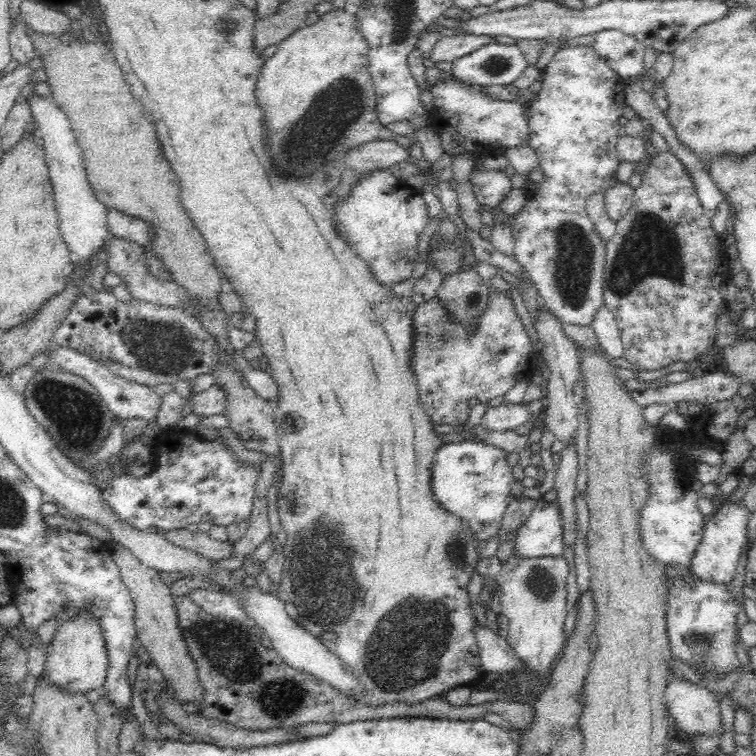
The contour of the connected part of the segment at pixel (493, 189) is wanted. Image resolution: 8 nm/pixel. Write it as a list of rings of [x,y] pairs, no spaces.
[[[474,170],[471,176],[472,187],[478,204],[484,207],[494,207],[512,189],[512,184],[508,176],[502,170],[488,170],[480,172]]]

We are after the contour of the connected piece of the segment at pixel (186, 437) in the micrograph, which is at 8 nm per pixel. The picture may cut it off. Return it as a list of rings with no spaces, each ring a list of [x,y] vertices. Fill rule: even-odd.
[[[175,427],[162,429],[151,448],[154,452],[151,472],[140,477],[118,473],[101,488],[103,503],[116,513],[120,523],[140,532],[155,532],[186,528],[193,523],[226,527],[249,520],[263,462],[243,462],[221,435],[205,440],[195,430]]]

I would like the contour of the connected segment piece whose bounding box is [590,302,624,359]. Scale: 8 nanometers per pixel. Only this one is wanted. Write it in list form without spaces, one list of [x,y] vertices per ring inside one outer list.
[[[603,302],[598,307],[590,325],[597,336],[598,344],[610,357],[614,359],[624,357],[624,345],[619,335],[619,328],[606,303]]]

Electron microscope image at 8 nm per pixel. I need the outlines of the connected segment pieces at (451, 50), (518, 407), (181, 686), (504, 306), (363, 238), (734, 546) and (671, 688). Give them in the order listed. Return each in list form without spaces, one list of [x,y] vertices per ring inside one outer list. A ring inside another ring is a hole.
[[[460,33],[452,36],[441,36],[431,49],[427,64],[438,62],[454,62],[457,58],[466,56],[478,50],[484,44],[494,42],[490,36],[476,36],[472,33]]]
[[[503,403],[496,408],[488,408],[484,418],[480,421],[485,428],[496,430],[515,430],[527,422],[538,422],[535,407],[520,403]]]
[[[112,541],[107,543],[107,547],[118,565],[123,583],[129,588],[131,599],[135,602],[134,618],[138,645],[150,653],[154,663],[170,681],[170,689],[174,691],[174,697],[180,704],[190,700],[199,701],[203,695],[202,687],[197,681],[196,664],[184,646],[184,639],[177,623],[174,596],[170,593],[169,586],[160,579],[159,570],[142,563],[128,547]]]
[[[489,289],[486,310],[469,323],[456,321],[438,297],[417,305],[412,317],[413,339],[411,344],[410,368],[416,379],[418,397],[422,409],[436,424],[460,426],[466,423],[471,412],[470,398],[478,403],[504,395],[520,381],[530,379],[538,373],[537,355],[532,338],[514,309],[514,301],[504,291]]]
[[[376,169],[358,179],[350,194],[333,204],[329,219],[378,282],[389,287],[412,276],[419,234],[429,220],[427,208],[420,190],[398,181],[390,169]]]
[[[743,499],[737,501],[718,500],[716,511],[707,517],[702,531],[702,540],[694,552],[694,558],[692,558],[692,571],[698,575],[698,578],[727,585],[734,580],[736,566],[738,566],[738,560],[740,560],[745,545],[750,513],[748,507],[744,505]]]
[[[668,677],[663,694],[673,727],[688,736],[720,735],[720,707],[710,689],[684,677]]]

